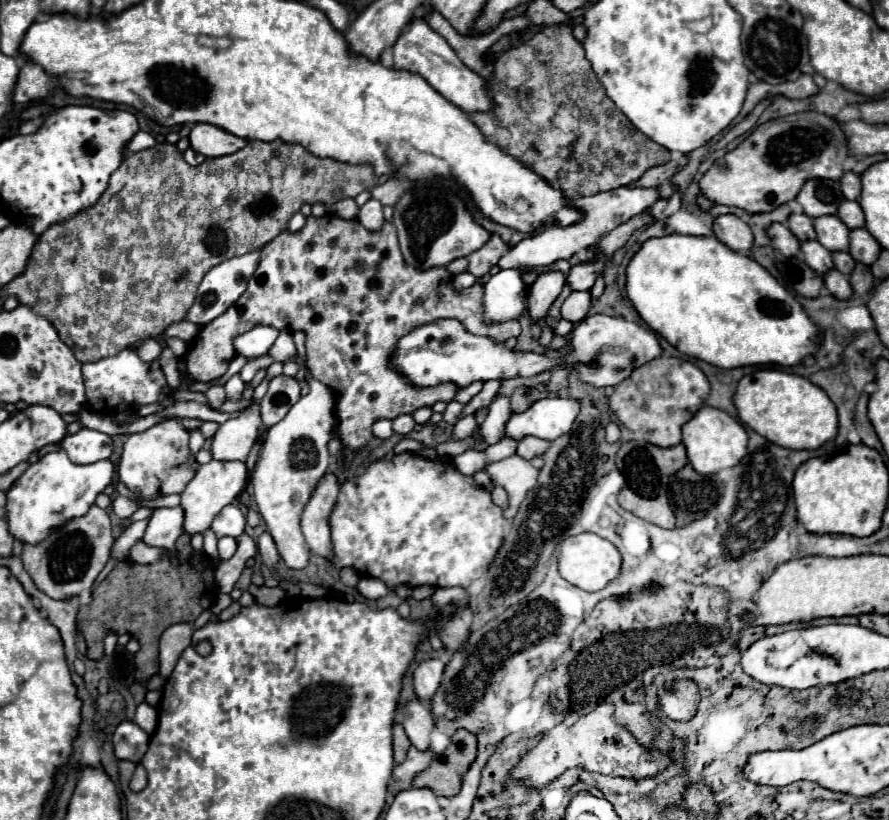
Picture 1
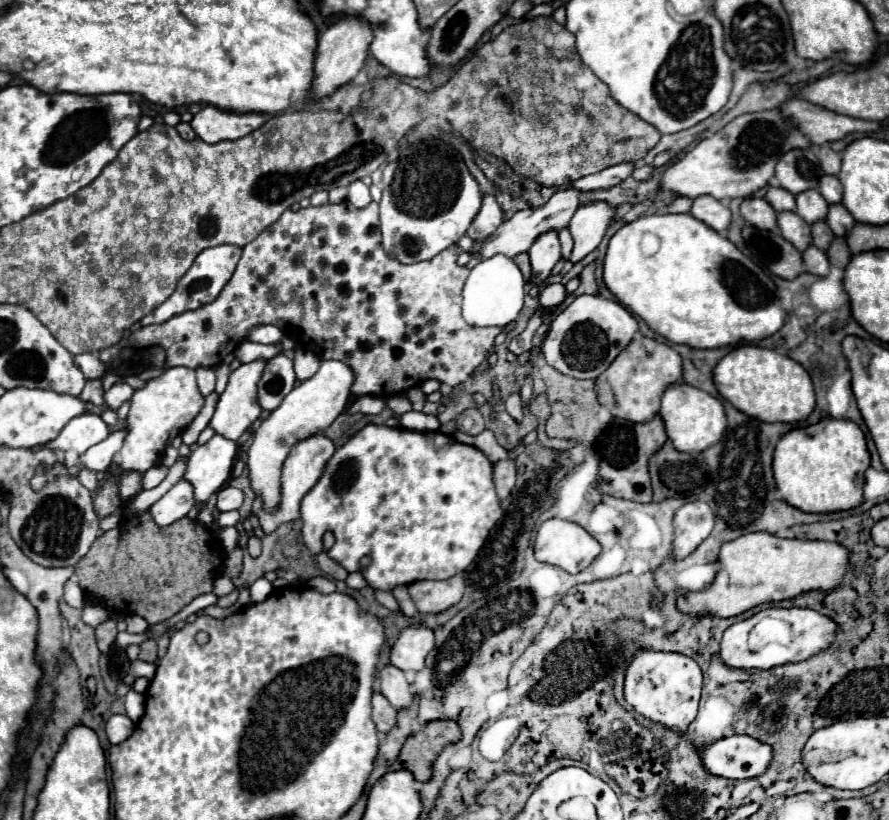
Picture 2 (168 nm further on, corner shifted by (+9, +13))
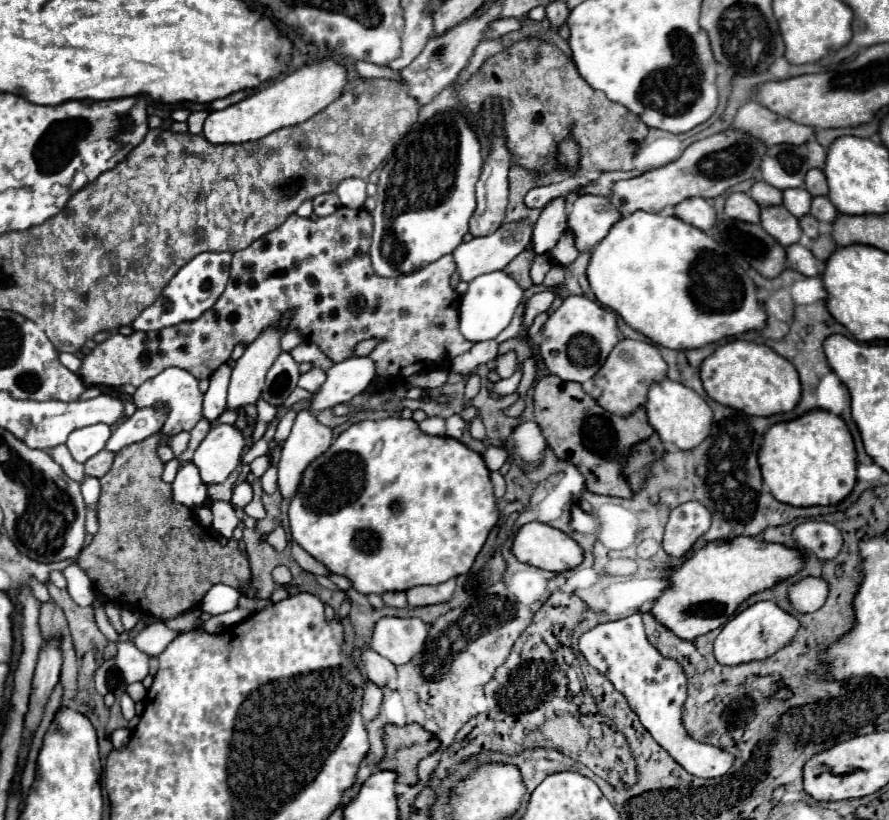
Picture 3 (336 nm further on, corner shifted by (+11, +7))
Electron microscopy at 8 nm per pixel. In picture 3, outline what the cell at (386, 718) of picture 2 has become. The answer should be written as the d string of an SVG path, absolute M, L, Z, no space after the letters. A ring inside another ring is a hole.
M368 683L366 689L364 689L364 703L362 703L362 717L366 721L372 721L372 719L378 717L382 699L384 699L382 691L374 683Z

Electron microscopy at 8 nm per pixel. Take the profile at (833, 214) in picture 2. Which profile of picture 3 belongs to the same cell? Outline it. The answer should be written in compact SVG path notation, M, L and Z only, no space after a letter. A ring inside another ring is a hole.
M814 197L812 199L812 211L810 211L818 221L834 225L834 221L838 219L838 211L836 207L830 203L828 197Z

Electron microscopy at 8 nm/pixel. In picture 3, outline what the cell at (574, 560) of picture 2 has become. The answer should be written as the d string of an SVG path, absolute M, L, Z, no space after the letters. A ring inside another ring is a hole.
M546 523L524 525L514 537L512 553L522 563L554 573L574 569L584 561L584 549L568 533Z

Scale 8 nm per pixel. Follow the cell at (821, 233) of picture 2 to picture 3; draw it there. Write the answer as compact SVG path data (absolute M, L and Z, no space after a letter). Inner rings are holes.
M812 215L802 217L802 219L800 219L800 227L802 227L802 231L804 231L804 235L806 235L808 239L818 239L820 229L818 229L818 221L816 221Z

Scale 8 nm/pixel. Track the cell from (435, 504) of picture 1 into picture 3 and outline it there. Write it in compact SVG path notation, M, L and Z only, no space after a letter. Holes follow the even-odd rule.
M390 417L390 419L382 419L382 421L360 421L360 423L350 425L330 445L330 449L322 457L318 457L316 461L310 463L310 467L304 473L298 493L290 501L288 515L290 515L290 529L292 529L294 541L304 551L308 551L314 559L324 563L330 569L330 573L348 577L352 581L354 589L364 595L368 595L368 593L384 595L390 591L408 591L416 585L438 585L452 577L468 573L476 555L480 553L490 529L498 523L498 517L500 517L498 507L496 507L494 489L490 483L490 471L480 453L468 449L464 443L460 443L456 439L426 435L418 429L414 419L398 419L398 417Z

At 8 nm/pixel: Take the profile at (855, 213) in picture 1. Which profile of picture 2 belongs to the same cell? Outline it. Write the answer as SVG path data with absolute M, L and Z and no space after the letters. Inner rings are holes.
M822 175L818 191L828 203L840 203L842 201L842 185L834 175Z

